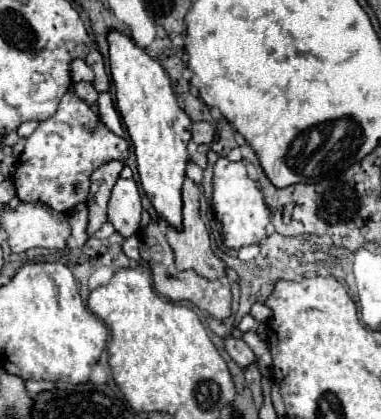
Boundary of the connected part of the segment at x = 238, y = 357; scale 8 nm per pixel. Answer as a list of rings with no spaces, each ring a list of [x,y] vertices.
[[[227,338],[225,340],[225,348],[229,352],[229,356],[235,360],[235,364],[245,370],[249,364],[255,362],[255,354],[251,352],[251,348],[243,342],[243,340],[237,340],[237,338]]]

